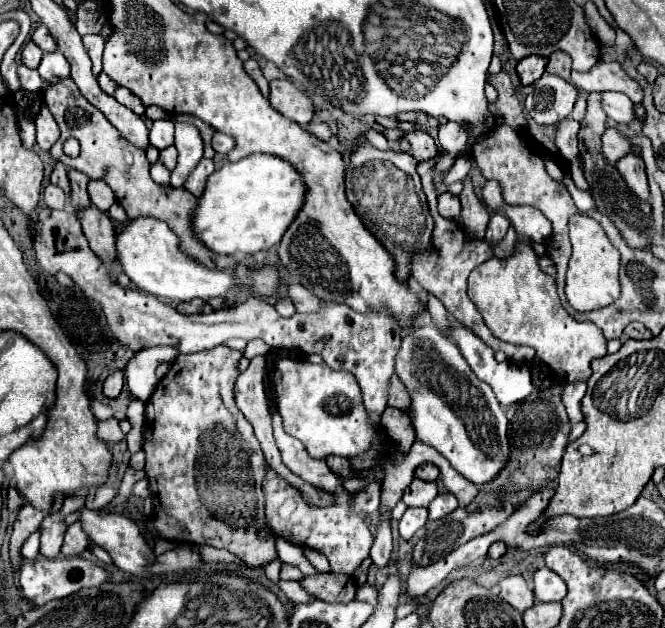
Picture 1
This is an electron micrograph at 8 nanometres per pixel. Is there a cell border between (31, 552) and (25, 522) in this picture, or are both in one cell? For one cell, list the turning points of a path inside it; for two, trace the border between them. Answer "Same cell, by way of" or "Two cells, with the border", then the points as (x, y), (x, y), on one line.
Two cells, with the border (24, 559), (22, 554), (20, 554), (20, 548), (28, 539), (28, 536), (39, 529)

